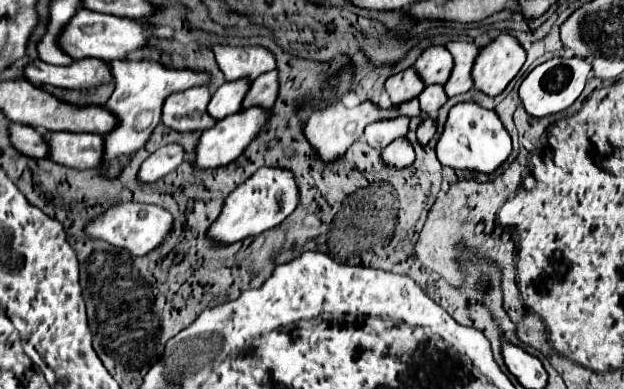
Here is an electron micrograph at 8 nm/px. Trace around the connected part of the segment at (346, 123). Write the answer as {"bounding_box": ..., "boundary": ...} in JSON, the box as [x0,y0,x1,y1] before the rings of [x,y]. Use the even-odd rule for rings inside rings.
{"bounding_box":[304,98,420,162],"boundary":[[[416,98],[410,102],[404,102],[400,106],[394,106],[390,110],[380,110],[372,102],[362,102],[356,108],[346,108],[342,104],[330,104],[328,108],[314,110],[308,116],[308,120],[304,122],[304,138],[312,144],[312,148],[316,148],[316,156],[320,156],[320,160],[332,162],[332,160],[338,160],[338,156],[342,156],[342,152],[346,152],[362,136],[362,124],[366,126],[370,122],[384,120],[384,116],[388,116],[386,120],[390,120],[390,118],[398,118],[398,116],[412,118],[418,114],[420,114],[420,106],[418,106]]]}

